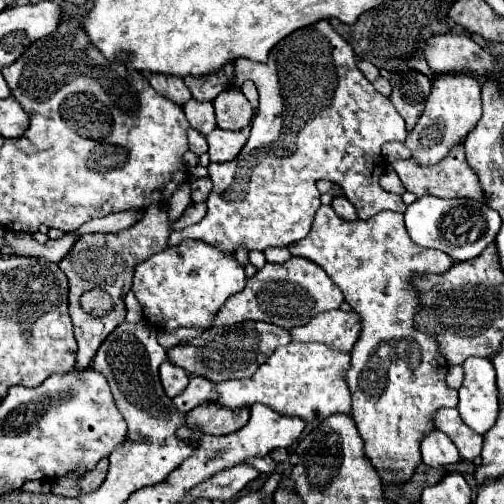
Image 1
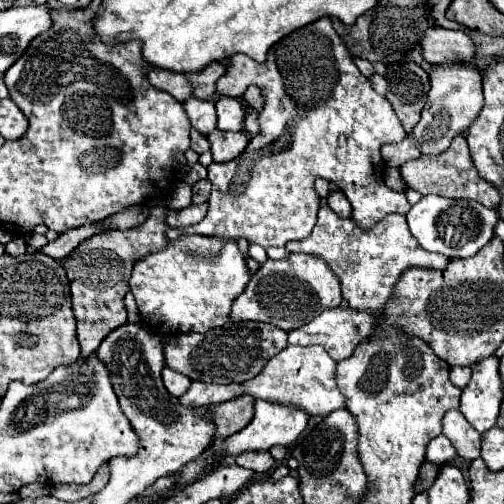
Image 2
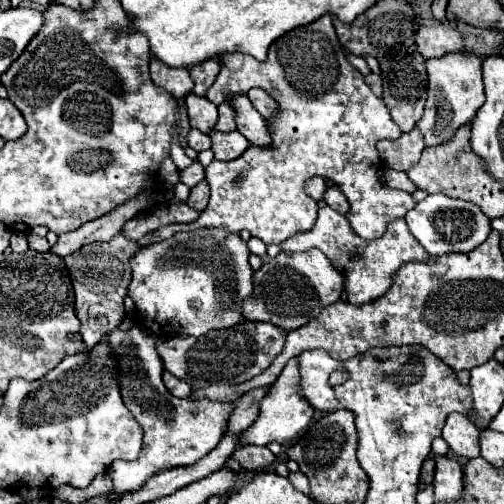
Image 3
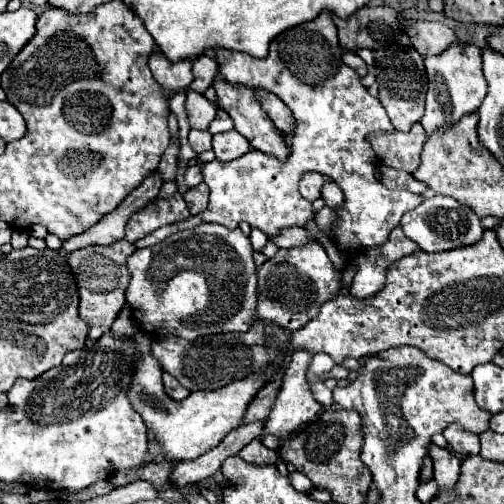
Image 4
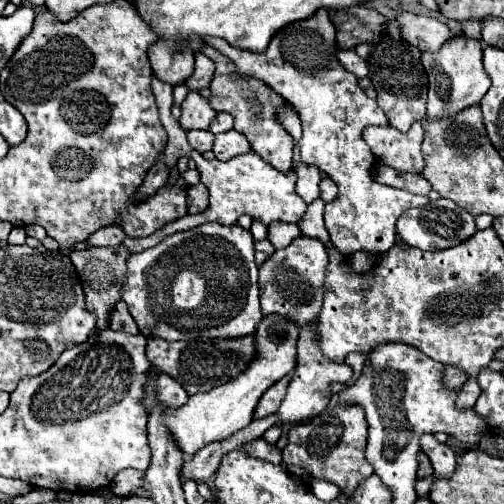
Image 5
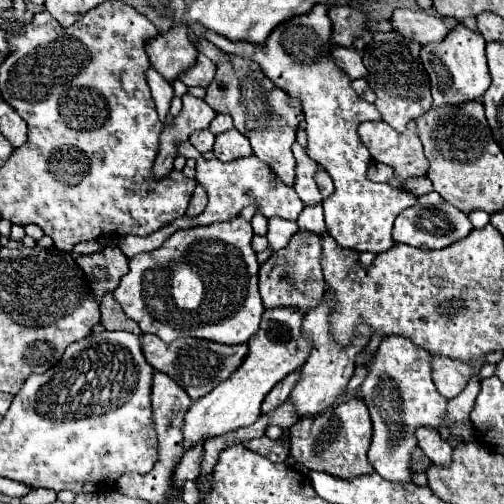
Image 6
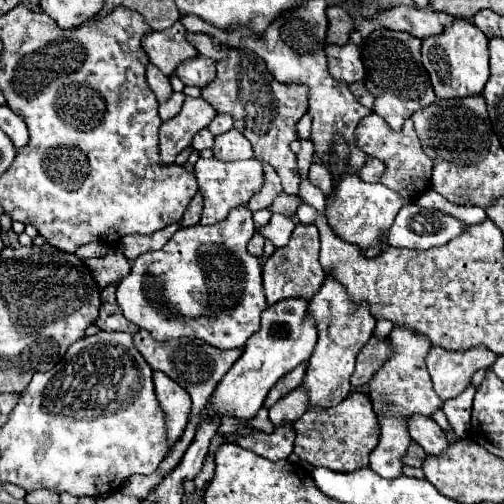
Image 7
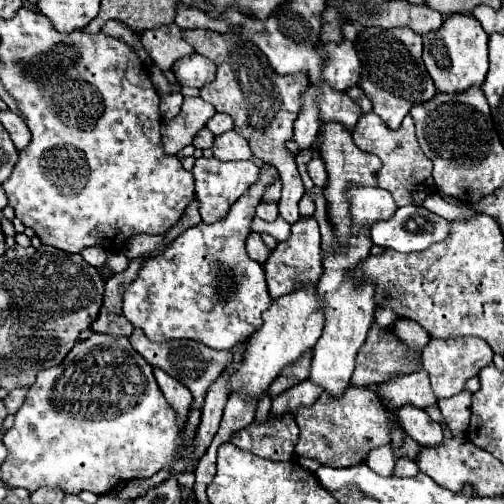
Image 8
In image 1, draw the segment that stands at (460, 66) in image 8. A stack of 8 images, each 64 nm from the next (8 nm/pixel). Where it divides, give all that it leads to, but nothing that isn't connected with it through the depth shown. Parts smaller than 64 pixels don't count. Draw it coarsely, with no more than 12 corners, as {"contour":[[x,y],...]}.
{"contour":[[438,76],[404,146],[434,166],[482,116],[474,76]]}

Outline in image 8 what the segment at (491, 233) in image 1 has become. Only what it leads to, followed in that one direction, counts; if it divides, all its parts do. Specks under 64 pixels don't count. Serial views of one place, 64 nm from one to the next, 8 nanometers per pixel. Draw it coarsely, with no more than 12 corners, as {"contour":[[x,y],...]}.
{"contour":[[402,206],[372,228],[372,242],[420,252],[446,240],[450,220]]}

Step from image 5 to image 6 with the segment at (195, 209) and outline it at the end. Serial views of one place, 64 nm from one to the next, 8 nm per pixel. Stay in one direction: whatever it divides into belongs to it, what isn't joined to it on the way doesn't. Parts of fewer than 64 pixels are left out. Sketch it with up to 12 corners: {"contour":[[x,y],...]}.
{"contour":[[196,186],[188,210],[188,216],[198,216],[206,208],[206,190]]}

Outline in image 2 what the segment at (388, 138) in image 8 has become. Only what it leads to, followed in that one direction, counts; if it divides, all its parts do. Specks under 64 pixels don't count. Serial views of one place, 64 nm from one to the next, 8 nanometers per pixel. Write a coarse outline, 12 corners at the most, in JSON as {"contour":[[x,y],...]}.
{"contour":[[406,136],[398,144],[384,144],[382,158],[398,168],[420,156],[416,142]]}

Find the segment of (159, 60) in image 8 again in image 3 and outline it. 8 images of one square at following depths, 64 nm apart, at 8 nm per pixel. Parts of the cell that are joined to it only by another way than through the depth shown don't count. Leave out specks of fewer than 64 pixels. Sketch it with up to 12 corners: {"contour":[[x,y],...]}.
{"contour":[[152,60],[150,76],[178,100],[192,92],[188,70]]}

